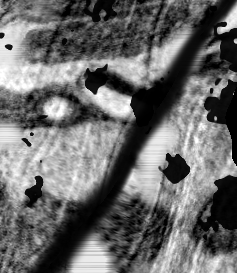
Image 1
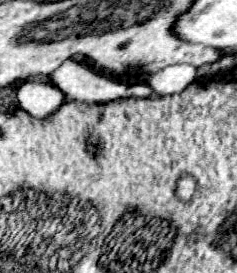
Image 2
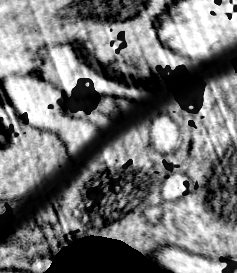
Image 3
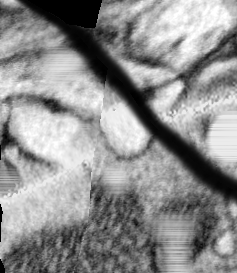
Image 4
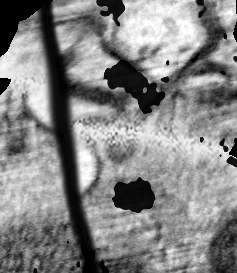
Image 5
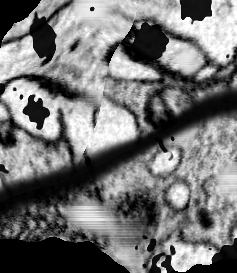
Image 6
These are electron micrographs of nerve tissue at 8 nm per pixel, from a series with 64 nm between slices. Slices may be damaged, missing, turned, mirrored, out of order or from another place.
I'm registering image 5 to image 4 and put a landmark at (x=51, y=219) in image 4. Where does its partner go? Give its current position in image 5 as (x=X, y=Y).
(x=35, y=205)

